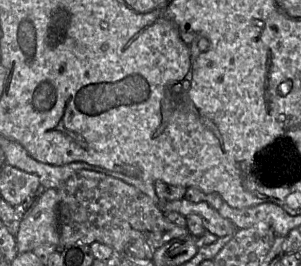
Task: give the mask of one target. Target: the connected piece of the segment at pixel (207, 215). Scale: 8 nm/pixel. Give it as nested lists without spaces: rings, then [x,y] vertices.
[[[185,198],[172,201],[160,201],[162,212],[176,211],[186,216],[198,216],[205,229],[217,237],[234,235],[238,229],[229,219],[221,216],[216,209],[203,202],[191,202]]]

